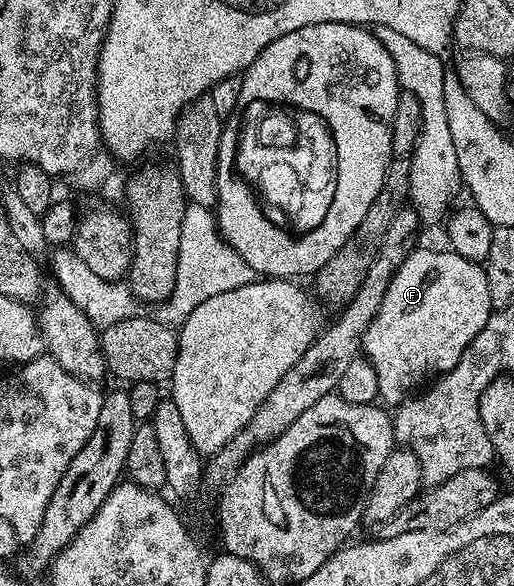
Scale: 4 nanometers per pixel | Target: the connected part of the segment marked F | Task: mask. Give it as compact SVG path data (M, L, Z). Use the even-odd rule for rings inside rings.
M416 248L409 256L405 256L405 260L389 280L385 298L381 300L363 337L362 353L373 364L373 372L377 372L379 398L391 408L399 406L416 389L414 386L422 378L431 380L436 375L452 370L457 360L461 360L461 352L469 348L473 336L477 336L477 332L485 328L485 320L489 320L493 309L489 300L489 280L483 266L465 260L465 256L457 256L450 248L442 249Z

